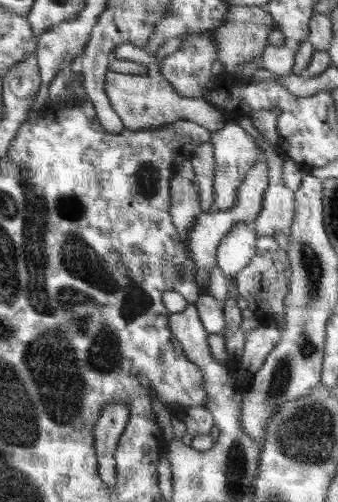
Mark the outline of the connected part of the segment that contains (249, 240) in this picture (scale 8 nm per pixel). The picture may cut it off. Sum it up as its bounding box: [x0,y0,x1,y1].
[218,223,257,279]

